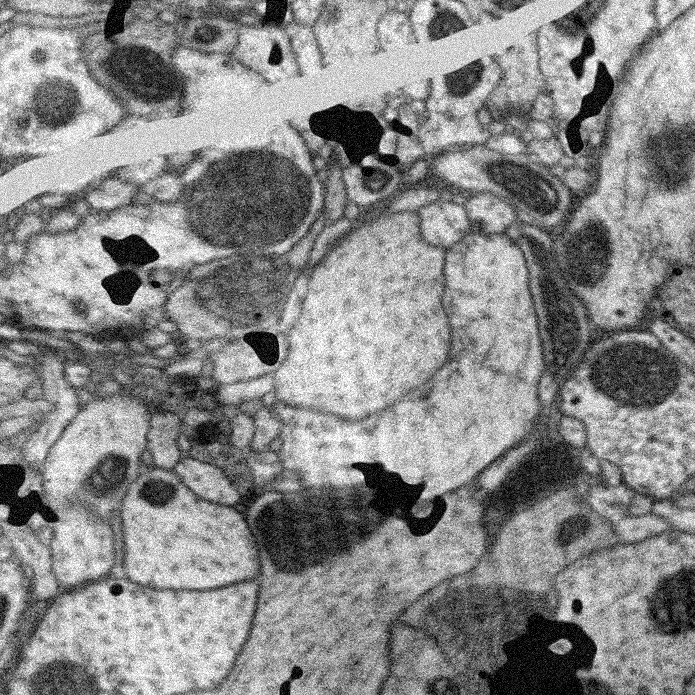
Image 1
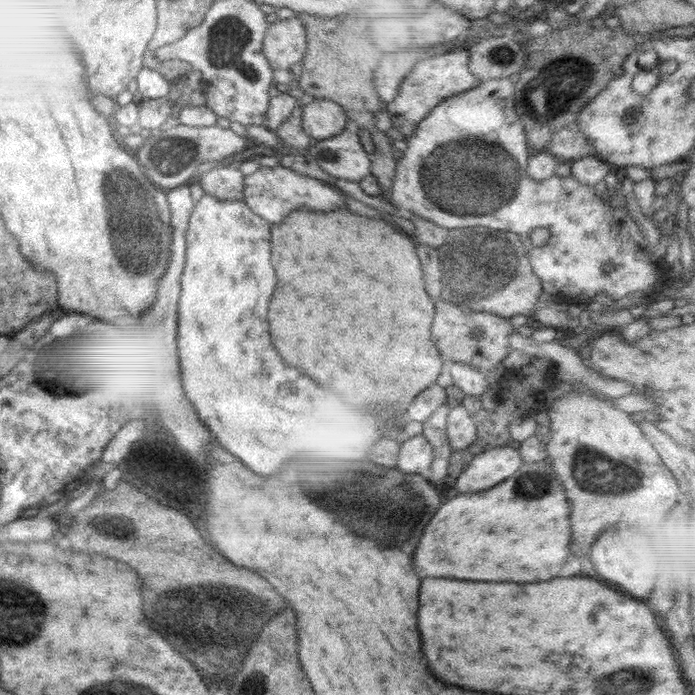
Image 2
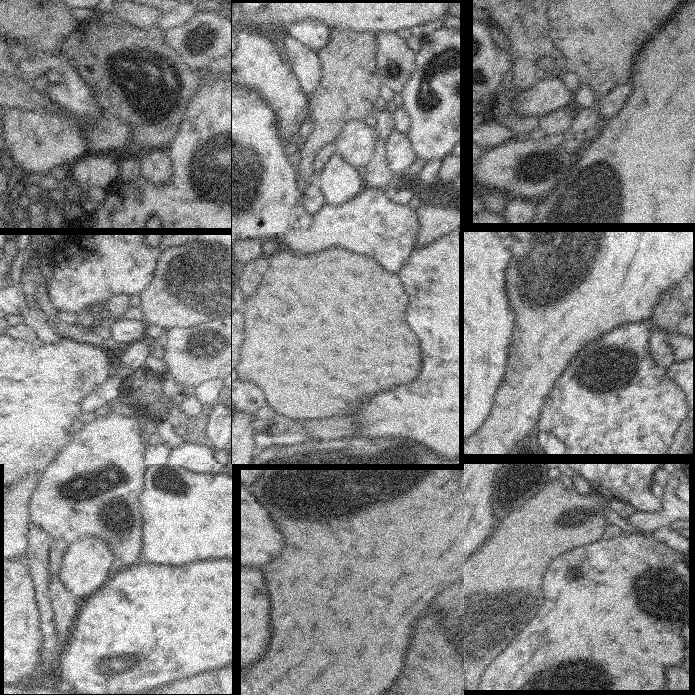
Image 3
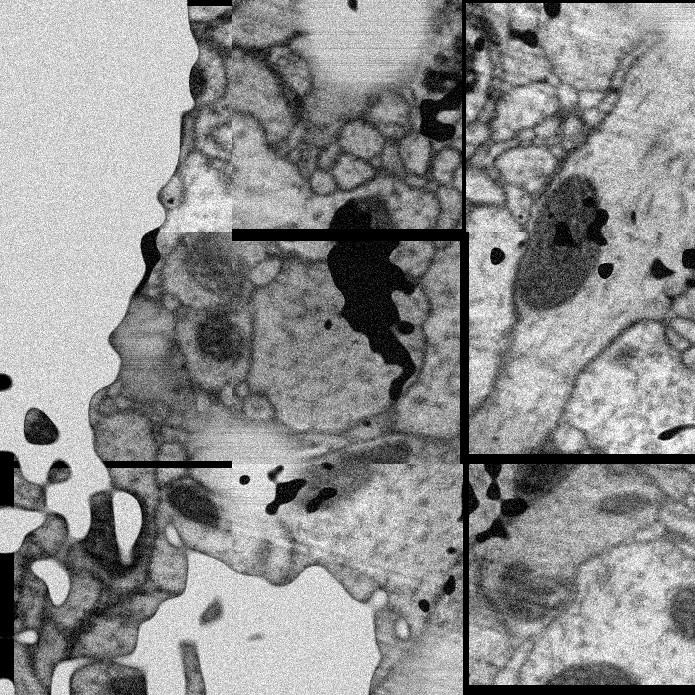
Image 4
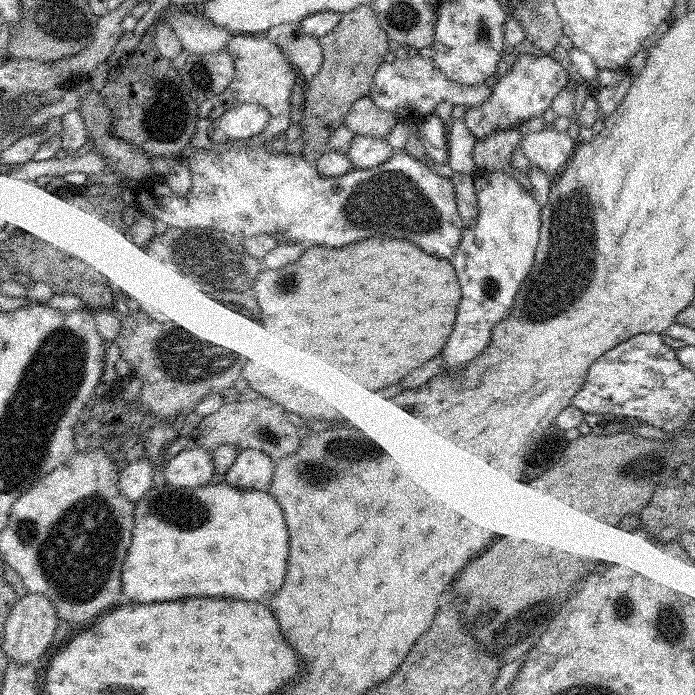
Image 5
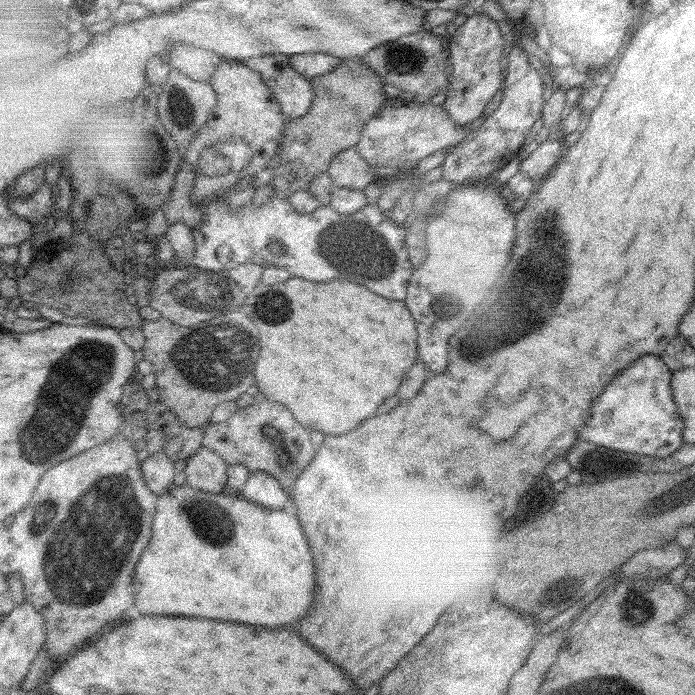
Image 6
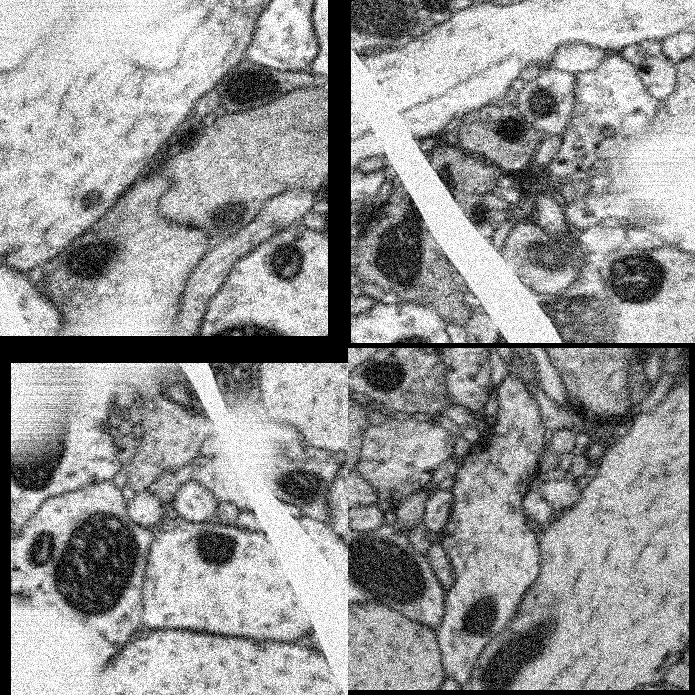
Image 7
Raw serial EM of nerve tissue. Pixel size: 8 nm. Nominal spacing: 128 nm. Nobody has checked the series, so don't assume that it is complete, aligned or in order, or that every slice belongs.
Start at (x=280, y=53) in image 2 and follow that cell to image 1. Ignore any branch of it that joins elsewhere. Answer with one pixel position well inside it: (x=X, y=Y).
(x=397, y=37)

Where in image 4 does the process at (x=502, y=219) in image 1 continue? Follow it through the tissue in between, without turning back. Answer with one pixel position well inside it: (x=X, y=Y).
(x=453, y=203)

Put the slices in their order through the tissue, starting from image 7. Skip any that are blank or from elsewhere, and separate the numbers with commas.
7, 6, 5, 4, 3, 2, 1

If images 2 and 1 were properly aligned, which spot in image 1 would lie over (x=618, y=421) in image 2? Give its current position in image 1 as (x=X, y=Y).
(x=77, y=434)

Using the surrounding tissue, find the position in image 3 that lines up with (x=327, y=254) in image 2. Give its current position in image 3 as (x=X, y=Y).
(x=349, y=285)

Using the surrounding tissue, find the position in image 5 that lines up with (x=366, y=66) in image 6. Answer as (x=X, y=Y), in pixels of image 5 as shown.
(x=363, y=19)

